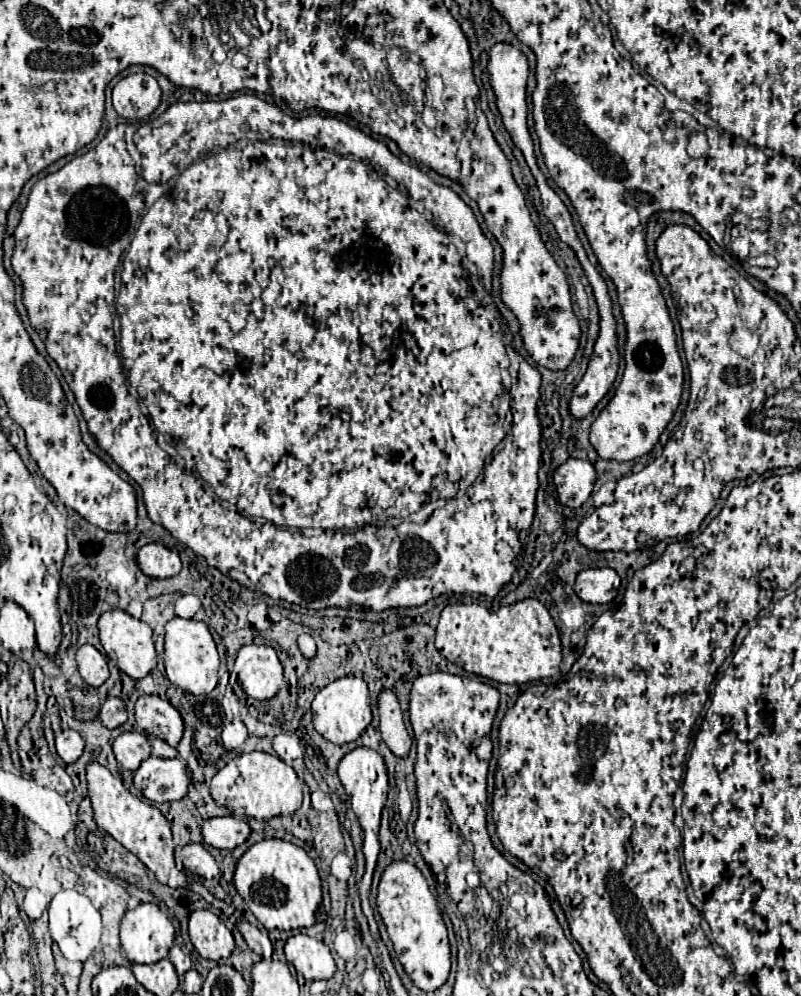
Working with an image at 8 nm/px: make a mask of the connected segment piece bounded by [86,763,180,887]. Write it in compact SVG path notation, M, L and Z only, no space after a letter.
M90 763L86 767L86 779L88 779L88 795L94 809L94 821L98 823L98 827L110 833L118 843L122 843L128 851L132 851L146 867L150 867L160 883L178 887L174 885L174 879L180 877L178 875L180 871L174 865L174 841L166 817L154 805L144 803L128 789L124 789L122 781L116 779L100 763Z

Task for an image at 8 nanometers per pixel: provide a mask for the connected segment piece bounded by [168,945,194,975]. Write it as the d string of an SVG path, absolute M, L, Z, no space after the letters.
M174 945L174 947L170 949L168 959L174 963L174 967L176 967L178 975L182 975L182 973L186 973L188 969L192 969L192 967L194 967L194 963L192 963L190 955L186 955L186 953L184 953L184 951L182 951L178 945Z

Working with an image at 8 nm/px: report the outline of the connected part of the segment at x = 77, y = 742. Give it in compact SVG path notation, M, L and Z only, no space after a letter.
M66 729L60 735L56 735L56 751L64 763L76 763L78 757L82 755L82 749L84 749L84 739L76 731Z

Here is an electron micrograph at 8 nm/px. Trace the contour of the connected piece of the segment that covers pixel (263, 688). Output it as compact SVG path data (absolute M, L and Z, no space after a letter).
M246 645L238 651L234 671L244 693L252 699L272 699L282 685L282 663L268 645Z

